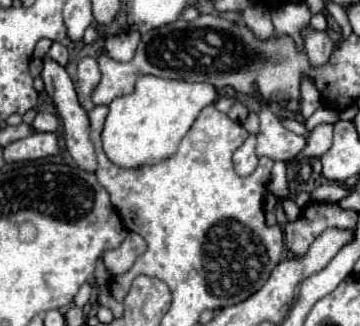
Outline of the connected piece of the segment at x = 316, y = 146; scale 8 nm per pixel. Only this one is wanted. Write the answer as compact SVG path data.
M318 125L318 127L312 131L312 135L308 137L308 145L306 145L306 149L298 155L298 159L302 159L302 157L312 157L314 153L318 153L318 157L324 155L324 153L332 147L332 131L334 131L334 125Z

